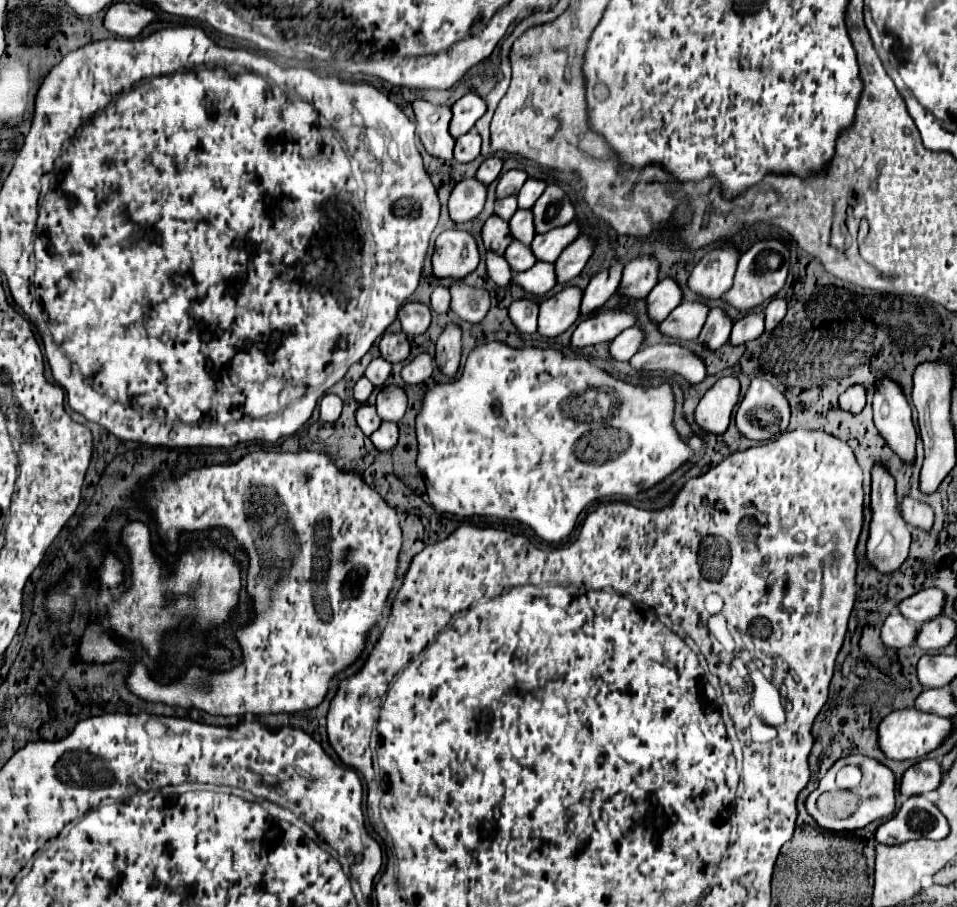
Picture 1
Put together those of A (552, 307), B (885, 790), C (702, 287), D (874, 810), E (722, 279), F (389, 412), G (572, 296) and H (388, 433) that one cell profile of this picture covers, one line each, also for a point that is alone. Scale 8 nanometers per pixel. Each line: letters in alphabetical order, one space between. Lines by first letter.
A G
B D
C E
F
H

